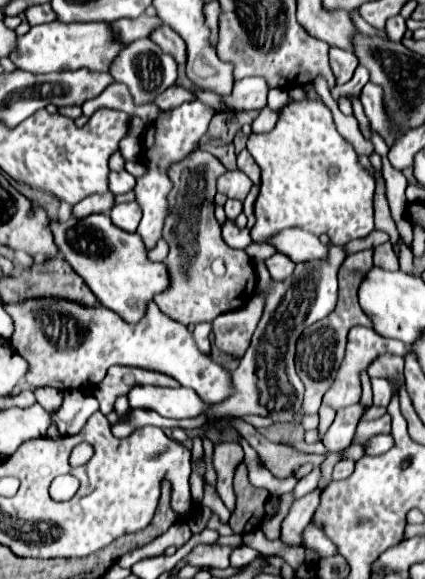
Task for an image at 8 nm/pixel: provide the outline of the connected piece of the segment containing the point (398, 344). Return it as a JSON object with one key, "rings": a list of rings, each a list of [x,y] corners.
{"rings":[[[352,327],[350,333],[348,333],[348,345],[346,345],[346,355],[344,355],[344,361],[338,369],[338,375],[332,383],[332,387],[326,391],[324,395],[324,403],[334,407],[334,409],[340,409],[340,407],[348,407],[352,403],[358,403],[360,401],[360,395],[362,395],[362,385],[360,385],[360,373],[368,369],[368,365],[378,359],[380,355],[384,353],[390,353],[390,355],[398,355],[398,357],[404,357],[408,353],[408,347],[402,343],[402,341],[396,341],[396,339],[388,339],[388,337],[382,337],[378,335],[376,331],[368,329],[368,327]]]}

